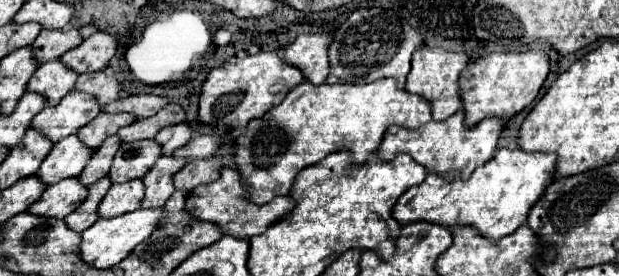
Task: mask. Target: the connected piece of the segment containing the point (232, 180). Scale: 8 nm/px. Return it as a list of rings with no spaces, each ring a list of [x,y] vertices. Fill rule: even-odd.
[[[225,167],[221,169],[221,177],[217,181],[209,183],[209,185],[199,185],[197,189],[193,189],[187,195],[187,201],[185,201],[185,209],[193,217],[197,217],[199,221],[207,221],[207,223],[217,225],[223,231],[223,235],[243,237],[243,239],[251,239],[255,235],[261,235],[269,225],[277,223],[293,207],[295,207],[295,201],[291,197],[275,197],[267,205],[249,203],[239,173],[235,169],[225,169]]]

